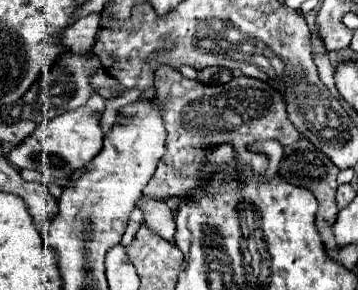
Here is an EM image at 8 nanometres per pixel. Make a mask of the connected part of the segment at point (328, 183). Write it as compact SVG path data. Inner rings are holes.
M300 139L296 143L292 143L290 147L284 147L284 157L280 161L280 169L278 175L284 177L288 183L294 183L296 187L306 187L318 201L318 211L316 211L316 227L318 229L326 229L334 225L334 219L338 215L338 207L336 207L336 177L338 177L340 169L334 167L334 163L330 163L330 159L318 151L312 143L308 143L306 139Z

